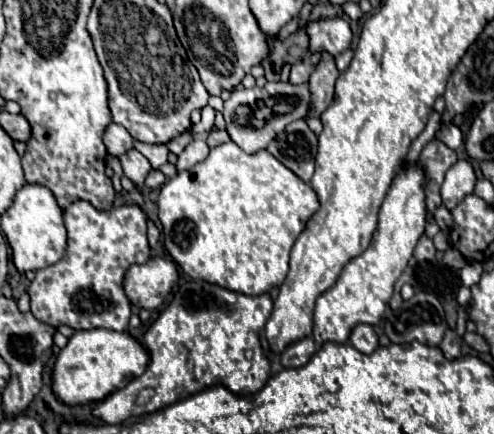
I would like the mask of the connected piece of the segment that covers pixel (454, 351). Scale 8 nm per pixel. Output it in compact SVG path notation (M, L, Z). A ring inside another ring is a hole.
M447 330L443 336L443 342L439 344L441 352L447 360L455 360L461 356L461 340L457 340L457 334L453 330Z

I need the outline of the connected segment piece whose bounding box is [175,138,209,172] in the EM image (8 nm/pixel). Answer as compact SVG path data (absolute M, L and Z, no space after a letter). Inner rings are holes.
M199 138L191 140L187 144L187 148L177 156L177 164L175 164L177 172L187 170L187 168L195 166L197 162L203 162L207 158L207 154L209 154L209 146L205 140L199 140Z

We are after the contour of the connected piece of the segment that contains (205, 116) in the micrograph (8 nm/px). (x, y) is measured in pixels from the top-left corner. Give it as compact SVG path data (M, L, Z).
M205 106L201 110L201 121L197 125L192 125L191 127L191 133L192 135L195 135L199 132L209 132L211 131L211 128L213 128L213 122L215 122L215 110L211 108L211 106Z

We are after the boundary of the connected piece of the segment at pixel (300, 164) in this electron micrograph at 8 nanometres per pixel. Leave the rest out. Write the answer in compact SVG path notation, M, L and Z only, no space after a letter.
M305 120L291 122L277 138L273 138L273 142L269 142L267 150L309 184L317 156L317 136Z

